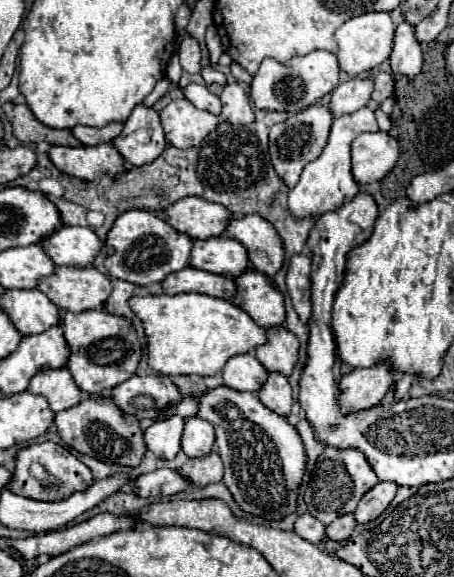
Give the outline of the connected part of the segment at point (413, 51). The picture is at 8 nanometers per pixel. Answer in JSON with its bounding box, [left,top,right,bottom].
[390,21,422,79]

